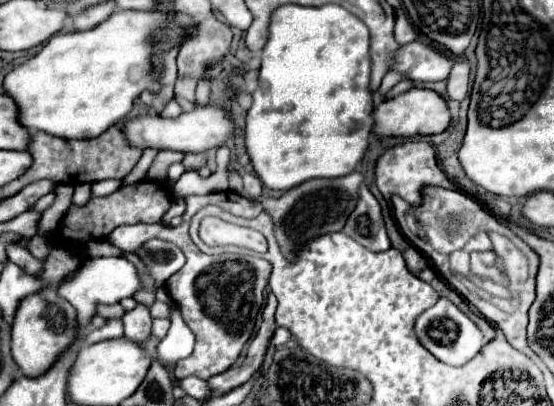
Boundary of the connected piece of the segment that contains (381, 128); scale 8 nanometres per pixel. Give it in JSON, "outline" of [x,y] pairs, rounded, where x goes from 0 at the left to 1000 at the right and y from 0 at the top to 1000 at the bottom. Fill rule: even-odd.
{"outline":[[[744,217],[722,236],[715,236],[711,246],[697,246],[690,251],[679,271],[675,271],[675,325],[682,335],[729,335],[740,340],[747,330],[794,330],[812,310],[812,271],[805,246],[783,227],[783,222],[769,222],[769,217]]]}

